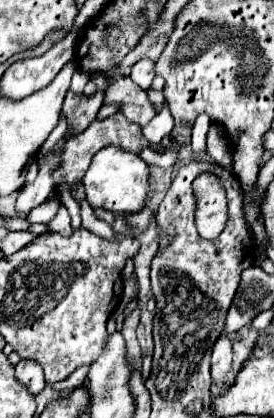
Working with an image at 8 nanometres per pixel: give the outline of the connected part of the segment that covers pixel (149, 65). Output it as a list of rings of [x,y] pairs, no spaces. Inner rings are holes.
[[[148,58],[138,60],[138,62],[132,66],[130,78],[132,78],[138,86],[142,86],[142,88],[150,88],[150,82],[152,82],[152,78],[154,78],[154,62],[148,60]]]

